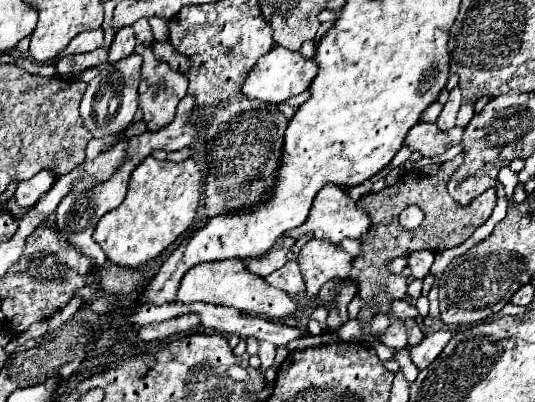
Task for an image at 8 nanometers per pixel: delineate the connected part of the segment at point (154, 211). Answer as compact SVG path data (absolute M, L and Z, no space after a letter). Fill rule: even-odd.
M152 156L144 158L130 176L124 202L100 218L94 230L94 240L116 266L138 268L146 264L160 256L160 252L194 222L202 198L202 184L202 172L192 158L180 164L168 160L160 162Z

